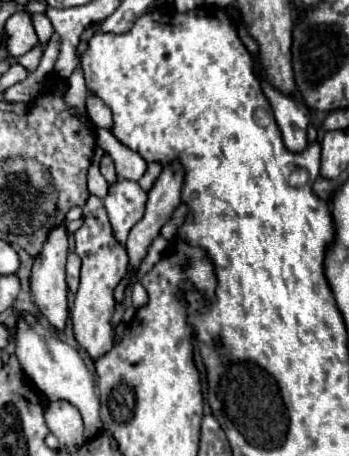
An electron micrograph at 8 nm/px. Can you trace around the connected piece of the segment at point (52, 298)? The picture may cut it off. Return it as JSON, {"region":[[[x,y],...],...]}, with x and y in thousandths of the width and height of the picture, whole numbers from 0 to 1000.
{"region":[[[166,496],[143,509],[120,553],[97,566],[97,583],[86,596],[86,640],[92,640],[92,662],[103,667],[109,684],[126,693],[126,702],[143,711],[155,728],[172,728],[189,719],[195,702],[195,632],[189,632],[189,561],[195,561],[195,522],[183,496]]]}

